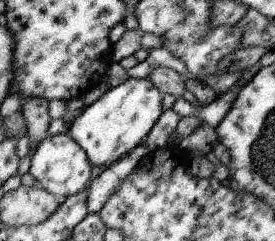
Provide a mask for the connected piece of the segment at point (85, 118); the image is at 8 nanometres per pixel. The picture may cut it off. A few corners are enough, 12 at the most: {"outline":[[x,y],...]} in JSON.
{"outline":[[130,77],[70,117],[65,134],[91,166],[131,153],[164,96]]}

